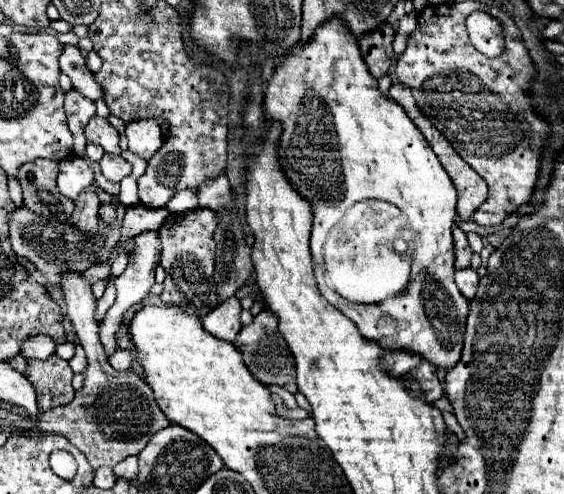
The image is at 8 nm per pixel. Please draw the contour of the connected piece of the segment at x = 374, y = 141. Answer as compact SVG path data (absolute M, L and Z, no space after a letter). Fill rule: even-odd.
M335 16L329 18L329 22L319 24L315 28L315 34L307 42L299 42L287 58L275 68L265 94L265 114L267 118L279 120L283 124L283 136L281 136L281 166L287 174L287 178L293 182L293 186L313 204L315 218L313 218L313 232L311 232L311 252L313 252L313 264L315 264L315 276L321 294L347 318L351 318L359 332L369 338L377 340L381 346L395 350L405 348L419 356L423 356L427 362L451 368L455 362L459 362L461 348L463 348L463 334L465 334L465 318L469 312L469 302L463 298L463 294L457 290L453 282L455 272L455 254L453 254L453 238L451 228L455 224L455 204L457 194L455 186L449 178L449 174L443 170L439 158L431 150L429 142L423 138L423 134L413 126L405 110L391 98L385 98L379 90L377 78L371 78L371 72L367 70L367 62L363 62L363 56L359 54L359 42L351 30L347 30L347 22L343 18ZM367 198L379 198L393 202L399 210L403 210L409 218L409 224L415 232L415 260L411 266L411 278L407 288L395 296L387 298L383 302L373 304L357 304L347 302L345 298L339 298L335 290L329 290L323 276L323 242L327 238L329 228L335 224L337 214L333 214L333 206L341 204L355 204L359 200Z

